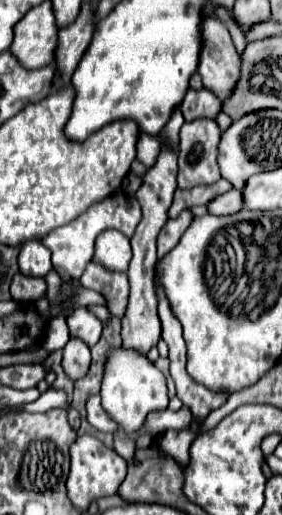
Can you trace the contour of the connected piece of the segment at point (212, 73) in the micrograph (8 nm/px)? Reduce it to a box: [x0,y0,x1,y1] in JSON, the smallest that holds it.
[199,16,239,100]

